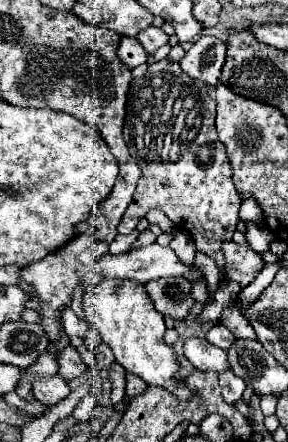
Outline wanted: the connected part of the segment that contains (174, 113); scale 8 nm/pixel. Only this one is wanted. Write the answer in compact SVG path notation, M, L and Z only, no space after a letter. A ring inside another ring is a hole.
M174 45L166 59L150 65L144 77L132 79L130 83L124 139L130 155L134 155L142 169L142 177L118 231L132 233L150 209L162 209L178 229L190 233L196 249L212 257L222 273L226 259L220 245L232 241L240 221L240 195L230 179L232 171L226 149L214 131L214 87L194 83L194 79L178 67L182 57L184 49ZM190 127L204 127L204 131L200 131L200 143L190 143Z

